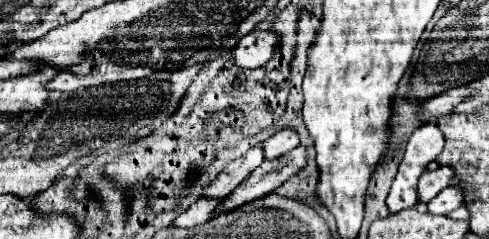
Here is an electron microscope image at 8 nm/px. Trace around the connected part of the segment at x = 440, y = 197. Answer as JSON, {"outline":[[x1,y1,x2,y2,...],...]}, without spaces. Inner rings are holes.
{"outline":[[446,187,428,203,428,211,434,215,448,215,458,207,464,207,464,193,460,187]]}

